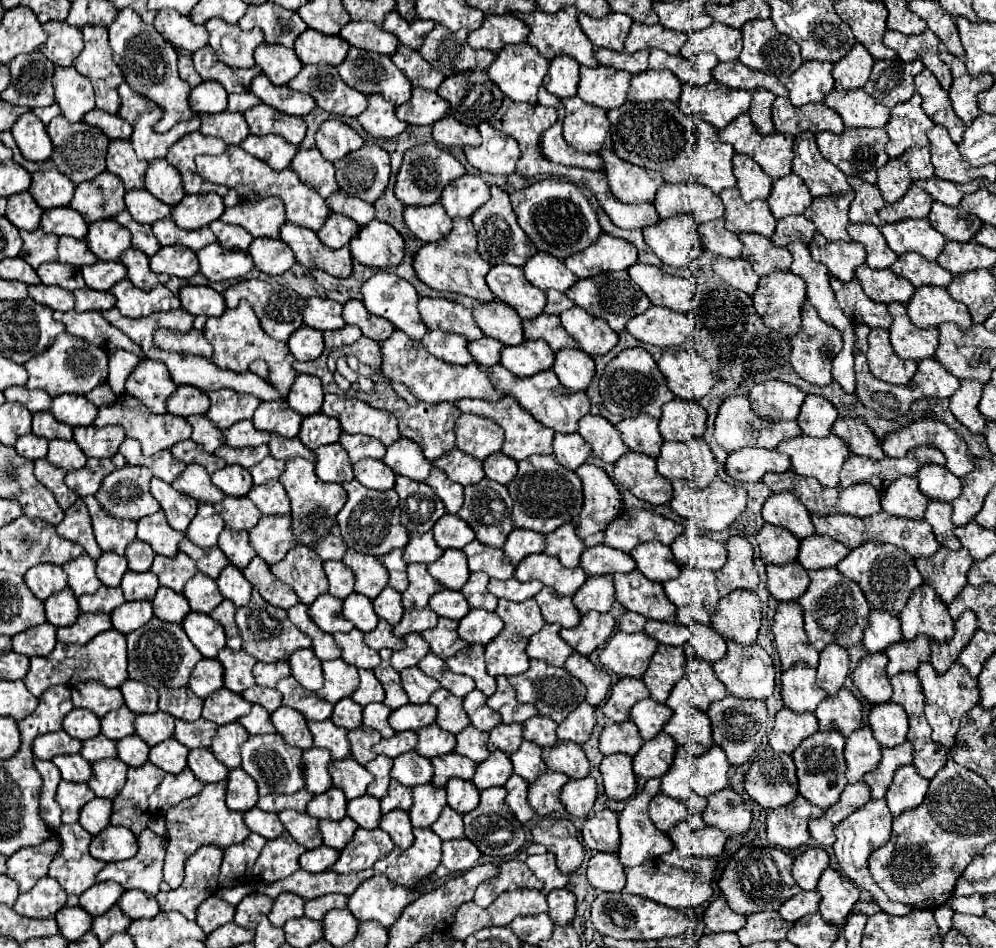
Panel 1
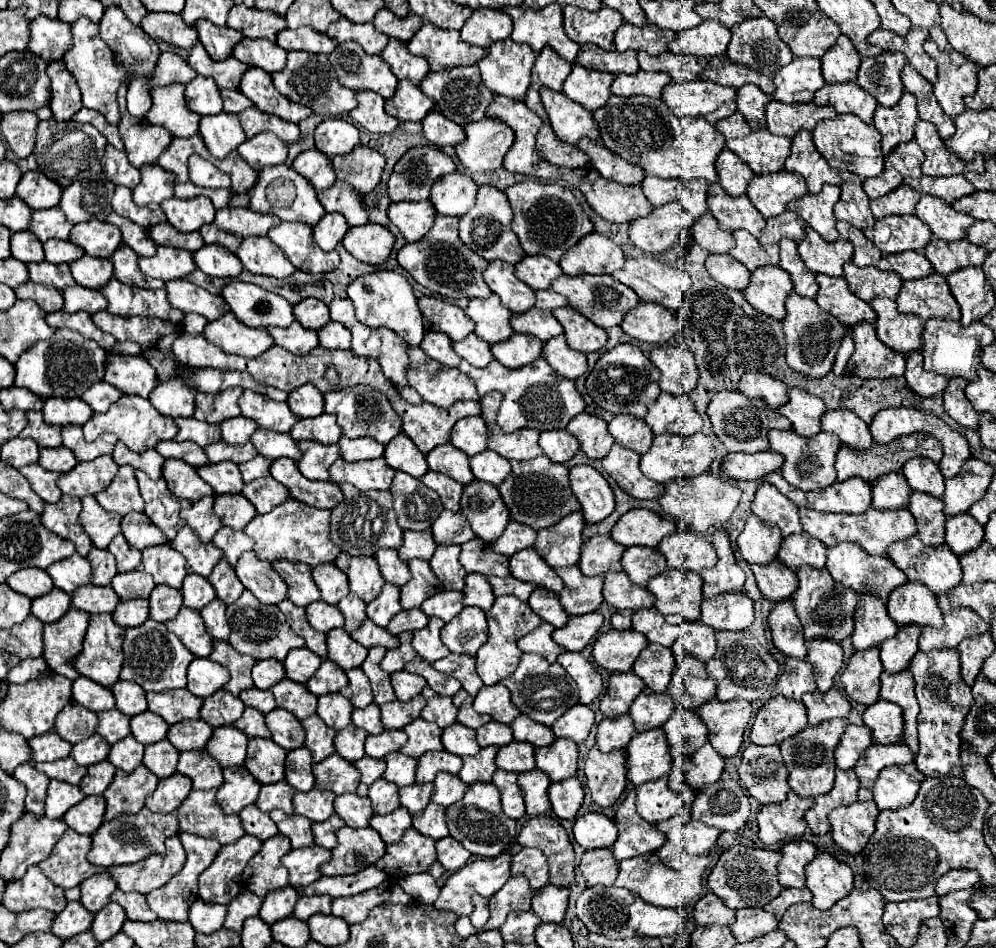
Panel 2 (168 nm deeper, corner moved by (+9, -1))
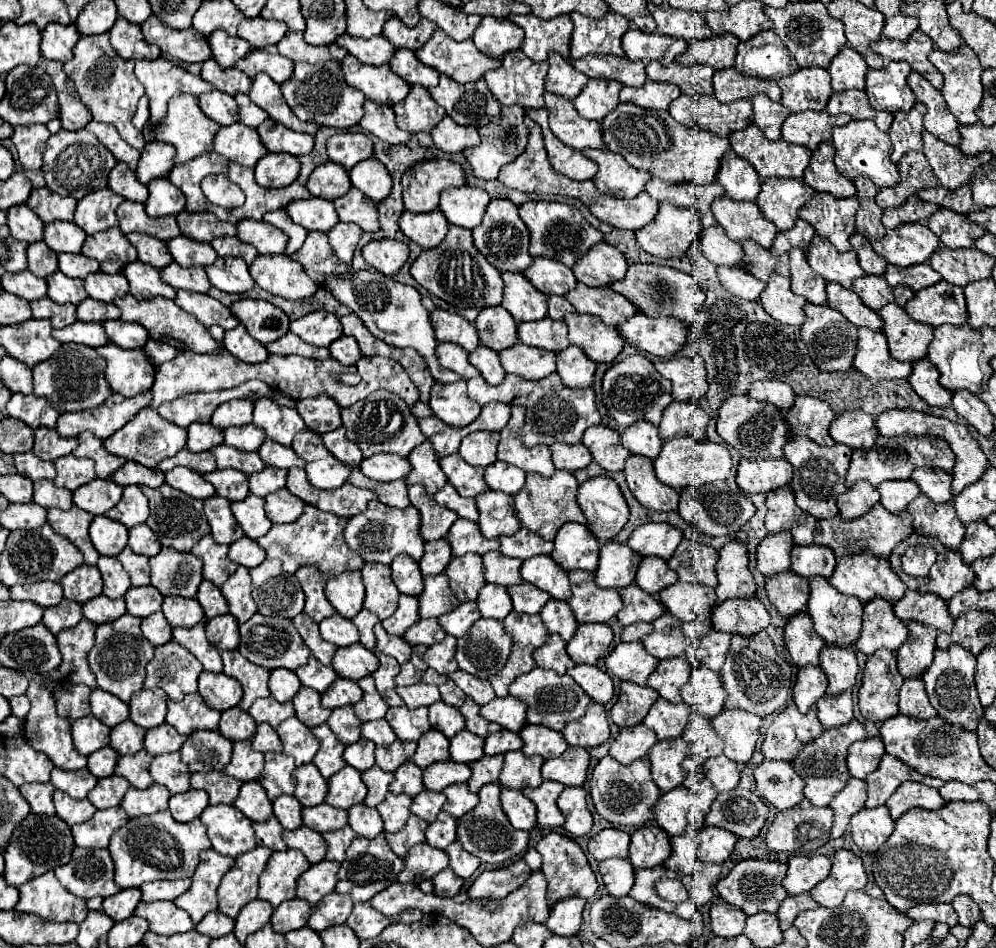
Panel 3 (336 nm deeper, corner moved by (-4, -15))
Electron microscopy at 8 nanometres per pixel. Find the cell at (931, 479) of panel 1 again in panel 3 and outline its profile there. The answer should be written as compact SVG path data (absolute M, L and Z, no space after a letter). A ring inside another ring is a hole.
M917 469L911 479L919 485L919 489L937 503L951 501L951 475L943 469Z

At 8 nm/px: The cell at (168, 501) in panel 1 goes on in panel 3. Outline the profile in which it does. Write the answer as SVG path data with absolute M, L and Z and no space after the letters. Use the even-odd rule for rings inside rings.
M163 483L161 487L157 489L151 489L151 487L141 487L141 491L147 495L149 499L149 509L151 509L151 515L149 519L145 521L151 531L157 535L159 543L163 547L173 547L177 551L191 551L191 547L207 533L211 533L211 527L203 515L203 501L201 499L195 499L195 497L189 497L173 487L169 487L167 483Z

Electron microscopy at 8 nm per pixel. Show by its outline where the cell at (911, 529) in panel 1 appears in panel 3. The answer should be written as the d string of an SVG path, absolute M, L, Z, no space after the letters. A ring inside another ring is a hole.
M877 503L877 507L873 507L871 511L861 515L861 519L847 521L841 517L833 517L833 519L819 521L819 527L815 531L815 543L831 547L837 557L857 555L861 551L869 551L879 557L889 557L889 551L893 551L893 547L901 539L905 539L905 535L911 535L911 533L913 533L913 525L911 525L907 511L905 513L889 513L881 503Z

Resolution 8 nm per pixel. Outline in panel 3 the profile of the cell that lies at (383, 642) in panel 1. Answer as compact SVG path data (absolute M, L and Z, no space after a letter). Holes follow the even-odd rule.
M377 623L377 625L373 627L373 631L375 631L375 637L377 637L377 649L379 649L381 653L395 657L399 663L405 663L405 661L411 657L411 645L409 645L403 637L387 633L387 631L381 627L381 623Z

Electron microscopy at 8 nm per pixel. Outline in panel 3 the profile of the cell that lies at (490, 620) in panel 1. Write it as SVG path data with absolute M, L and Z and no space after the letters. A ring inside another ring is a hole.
M479 619L469 629L469 635L457 639L455 661L459 663L459 669L479 679L489 679L505 667L511 645L513 639L505 633L501 621Z

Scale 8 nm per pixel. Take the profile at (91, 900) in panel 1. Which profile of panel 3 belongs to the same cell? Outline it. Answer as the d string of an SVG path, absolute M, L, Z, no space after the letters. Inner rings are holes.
M131 887L131 889L121 889L117 895L107 897L103 901L103 911L113 919L113 921L123 921L129 919L141 901L141 889Z

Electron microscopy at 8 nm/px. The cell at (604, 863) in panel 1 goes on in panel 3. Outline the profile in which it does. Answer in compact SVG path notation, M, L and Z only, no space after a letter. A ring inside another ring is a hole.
M605 859L599 863L603 883L613 897L623 897L635 883L635 869L629 859Z

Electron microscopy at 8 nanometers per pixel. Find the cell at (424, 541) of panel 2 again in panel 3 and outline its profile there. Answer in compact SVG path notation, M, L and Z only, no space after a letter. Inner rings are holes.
M447 539L429 541L429 543L425 543L425 555L421 557L419 567L421 567L423 575L437 575L437 573L445 571L451 557L453 557L453 553L451 553L451 545Z

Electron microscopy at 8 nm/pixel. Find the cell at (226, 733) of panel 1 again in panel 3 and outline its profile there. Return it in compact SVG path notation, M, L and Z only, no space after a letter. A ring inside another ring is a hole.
M247 739L247 741L237 741L233 745L231 763L225 767L225 773L247 783L255 781L261 775L261 767L263 767L263 753L253 751L251 739Z

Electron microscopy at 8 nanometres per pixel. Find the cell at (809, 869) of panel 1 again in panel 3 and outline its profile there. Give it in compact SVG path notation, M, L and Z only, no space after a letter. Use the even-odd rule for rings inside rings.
M795 855L787 861L787 875L783 887L789 895L811 891L831 871L831 859L825 855Z

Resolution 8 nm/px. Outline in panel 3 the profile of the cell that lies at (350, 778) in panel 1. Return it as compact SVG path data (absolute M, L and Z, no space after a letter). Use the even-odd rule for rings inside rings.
M343 767L329 779L329 793L325 797L325 803L329 803L335 809L349 809L357 803L363 803L365 799L365 783L361 783L361 773L353 767Z

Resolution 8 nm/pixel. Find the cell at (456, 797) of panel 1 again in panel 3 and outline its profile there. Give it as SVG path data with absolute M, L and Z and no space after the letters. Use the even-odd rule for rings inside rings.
M467 783L449 785L443 793L445 793L445 797L447 797L447 803L445 803L443 809L445 809L449 815L453 815L455 819L459 819L461 815L465 815L467 811L471 811L471 809L479 803L479 797L469 791Z

